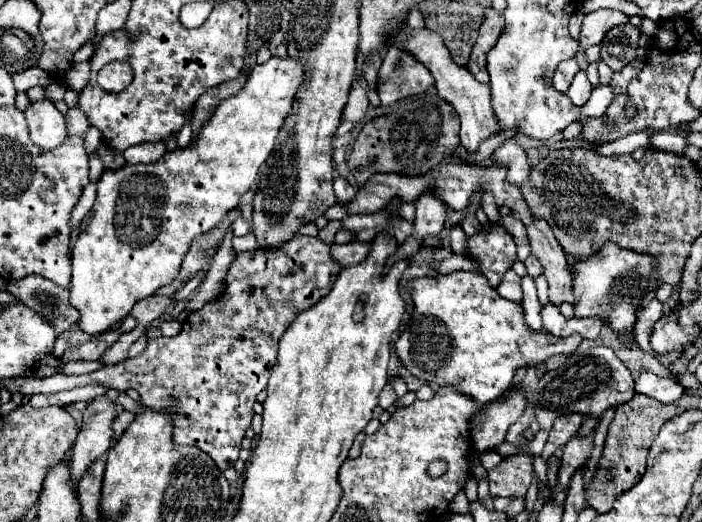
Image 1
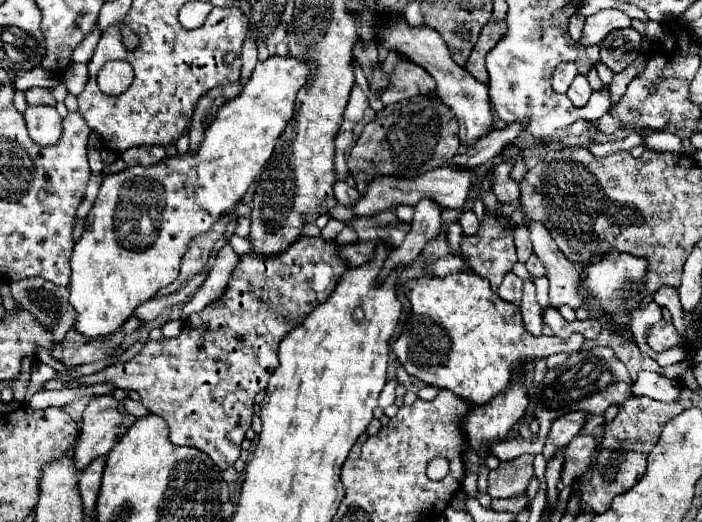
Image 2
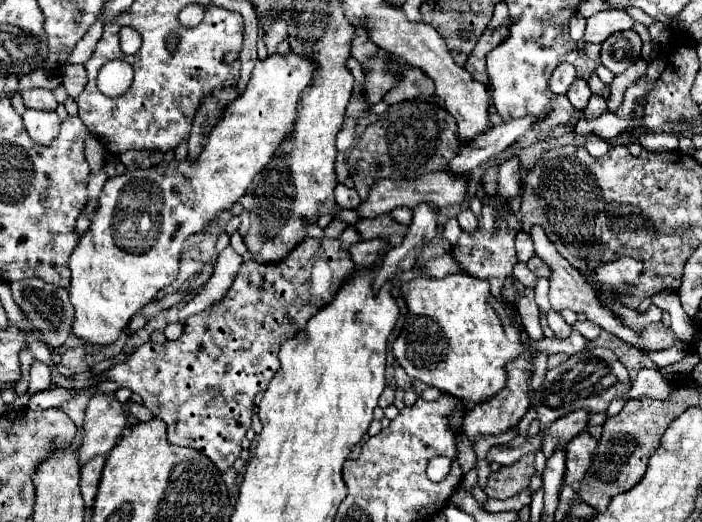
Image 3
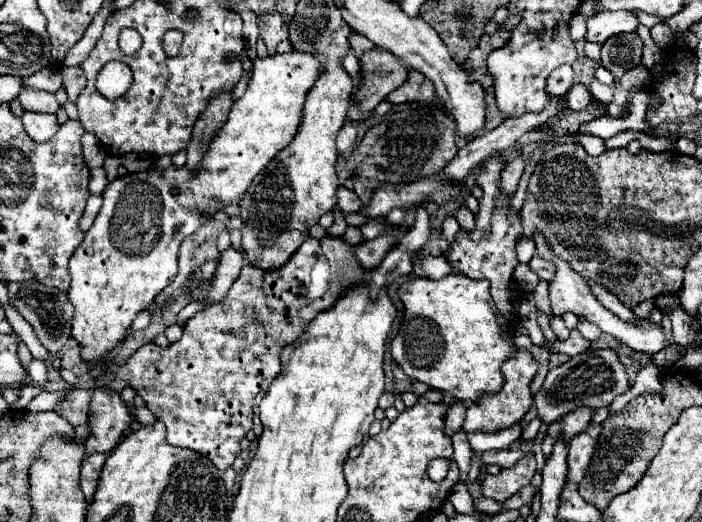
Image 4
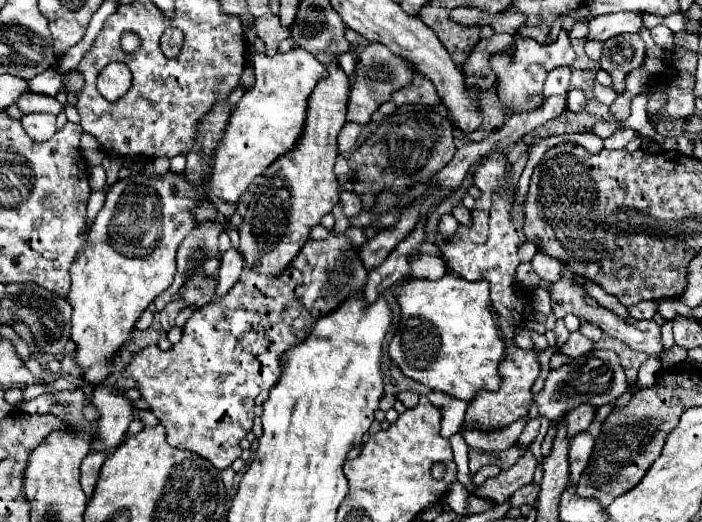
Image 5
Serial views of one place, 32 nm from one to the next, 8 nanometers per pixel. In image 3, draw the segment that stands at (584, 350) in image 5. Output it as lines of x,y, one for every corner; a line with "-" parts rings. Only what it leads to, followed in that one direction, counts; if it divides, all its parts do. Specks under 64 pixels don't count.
466,272
446,278
414,278
402,286
408,302
408,316
402,334
392,344
392,352
408,376
436,386
464,402
486,402
498,394
508,382
506,364
522,354
578,354
586,346
580,332
572,332
570,340
540,338
522,342
518,312
503,306
490,294
488,280
476,280

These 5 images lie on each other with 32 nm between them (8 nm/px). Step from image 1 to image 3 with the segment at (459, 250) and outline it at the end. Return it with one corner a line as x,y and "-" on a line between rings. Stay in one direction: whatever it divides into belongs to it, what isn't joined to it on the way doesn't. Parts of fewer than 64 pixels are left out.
458,220
446,222
446,226
444,226
444,238
448,240
450,248
456,246
456,240
460,238
460,224
458,224

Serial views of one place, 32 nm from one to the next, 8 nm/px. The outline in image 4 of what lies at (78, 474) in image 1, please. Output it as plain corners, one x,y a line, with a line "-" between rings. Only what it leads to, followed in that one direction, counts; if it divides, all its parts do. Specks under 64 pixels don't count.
96,388
94,396
90,400
90,408
88,408
88,436
84,440
84,458
98,454
98,452
110,454
116,448
116,444
120,442
120,438
124,436
124,432
128,430
130,422
132,422
130,410
120,400
118,392
110,392
106,388

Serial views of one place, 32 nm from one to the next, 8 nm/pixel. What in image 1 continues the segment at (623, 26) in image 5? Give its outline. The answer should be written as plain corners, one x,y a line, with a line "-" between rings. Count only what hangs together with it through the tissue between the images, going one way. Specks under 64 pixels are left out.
596,10
596,12
590,12
584,16
584,22
582,22
582,30
580,30
580,46
582,48
590,48
590,46
596,46
602,42
602,38
606,36
606,32
616,26
616,24
624,24
628,22
628,16
618,12
618,10

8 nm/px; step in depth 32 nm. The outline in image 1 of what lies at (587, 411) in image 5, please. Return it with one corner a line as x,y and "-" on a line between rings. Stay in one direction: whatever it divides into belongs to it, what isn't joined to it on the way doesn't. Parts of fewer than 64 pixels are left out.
564,414
564,416
558,416
554,420
554,426
550,430
548,442
546,442
540,458
542,460
550,460
572,436
576,436
580,424
582,424
582,414

